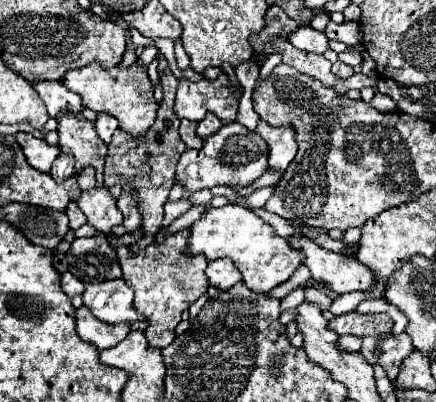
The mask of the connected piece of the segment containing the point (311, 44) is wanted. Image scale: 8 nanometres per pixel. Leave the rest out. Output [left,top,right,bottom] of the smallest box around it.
[289,26,329,54]

